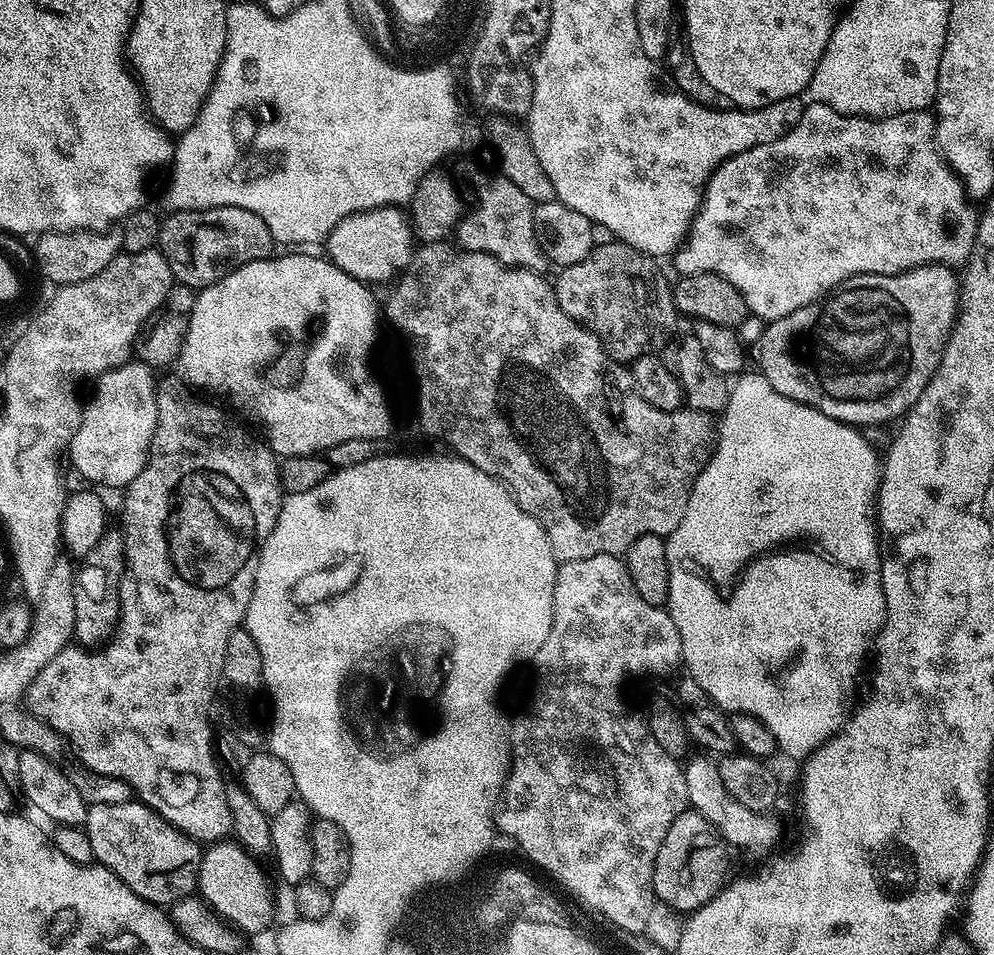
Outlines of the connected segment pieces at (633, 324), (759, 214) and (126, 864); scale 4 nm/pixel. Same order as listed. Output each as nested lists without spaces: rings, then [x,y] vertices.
[[[597,243],[591,254],[582,258],[582,262],[574,262],[570,266],[560,268],[558,272],[560,277],[554,280],[554,287],[558,306],[562,306],[562,310],[566,310],[570,318],[574,318],[574,322],[593,332],[612,360],[631,362],[640,356],[663,349],[673,333],[677,331],[675,328],[678,313],[672,297],[673,285],[670,280],[668,284],[667,278],[660,273],[660,268],[656,265],[659,263],[645,252],[630,247],[629,244],[611,243]]]
[[[809,103],[805,107],[802,118],[798,118],[798,126],[794,126],[782,138],[774,142],[766,142],[746,150],[742,154],[732,156],[716,167],[708,183],[704,185],[704,196],[700,200],[700,209],[692,219],[683,244],[676,249],[677,273],[680,276],[694,274],[714,274],[721,276],[744,299],[749,313],[763,322],[771,322],[794,314],[802,306],[812,304],[816,300],[824,300],[832,289],[837,288],[844,280],[862,274],[878,274],[879,276],[896,276],[900,272],[908,272],[912,268],[927,264],[945,264],[947,266],[967,265],[968,256],[976,241],[976,225],[978,212],[973,201],[964,189],[964,183],[956,175],[956,171],[944,161],[940,148],[936,145],[936,117],[931,111],[903,112],[893,116],[873,118],[871,116],[847,116],[825,104]]]
[[[127,800],[124,804],[89,804],[86,814],[88,844],[95,863],[108,868],[138,898],[151,904],[170,906],[197,891],[202,848],[197,841],[173,828],[152,808]]]

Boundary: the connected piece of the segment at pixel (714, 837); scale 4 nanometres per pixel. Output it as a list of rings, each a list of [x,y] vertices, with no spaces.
[[[685,810],[681,816],[674,818],[670,830],[666,830],[666,838],[662,838],[652,875],[655,899],[676,912],[697,912],[703,904],[714,899],[726,883],[727,851],[729,849],[720,839],[719,832],[710,822],[706,822],[706,818],[694,810]]]

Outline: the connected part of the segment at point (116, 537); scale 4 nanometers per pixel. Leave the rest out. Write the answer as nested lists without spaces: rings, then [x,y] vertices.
[[[105,531],[104,536],[83,558],[74,579],[78,590],[74,594],[74,640],[88,650],[108,644],[120,625],[120,585],[126,575],[124,533]]]

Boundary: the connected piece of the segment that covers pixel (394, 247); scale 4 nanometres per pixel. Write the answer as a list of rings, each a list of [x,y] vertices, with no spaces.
[[[389,206],[347,216],[328,235],[327,257],[343,272],[369,286],[377,286],[383,280],[391,281],[408,267],[414,251],[414,233],[409,217],[400,212],[403,211],[399,207]]]

